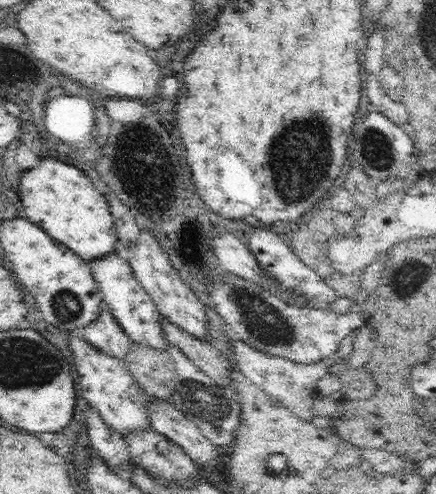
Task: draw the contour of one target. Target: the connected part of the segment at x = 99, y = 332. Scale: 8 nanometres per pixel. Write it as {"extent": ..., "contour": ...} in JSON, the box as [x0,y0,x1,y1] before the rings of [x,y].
{"extent":[84,305,132,359],"contour":[[[103,305],[97,319],[84,327],[84,338],[101,352],[107,352],[117,359],[127,357],[132,342],[106,305]]]}

